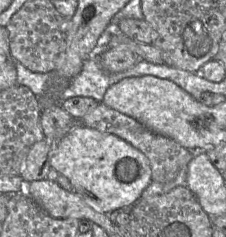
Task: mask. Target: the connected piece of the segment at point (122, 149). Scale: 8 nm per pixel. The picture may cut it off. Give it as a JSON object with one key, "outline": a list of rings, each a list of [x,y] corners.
{"outline":[[[79,122],[60,140],[52,142],[49,162],[60,175],[69,179],[73,191],[100,213],[111,213],[133,204],[151,182],[149,162],[142,152],[114,134]]]}

